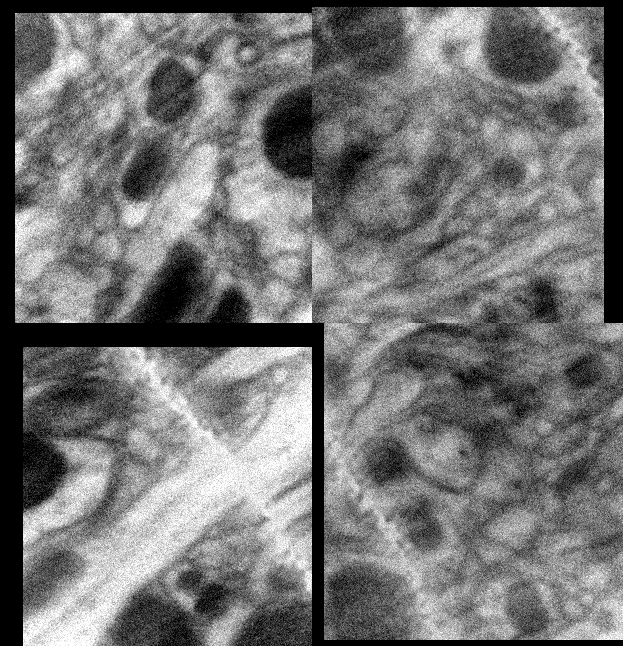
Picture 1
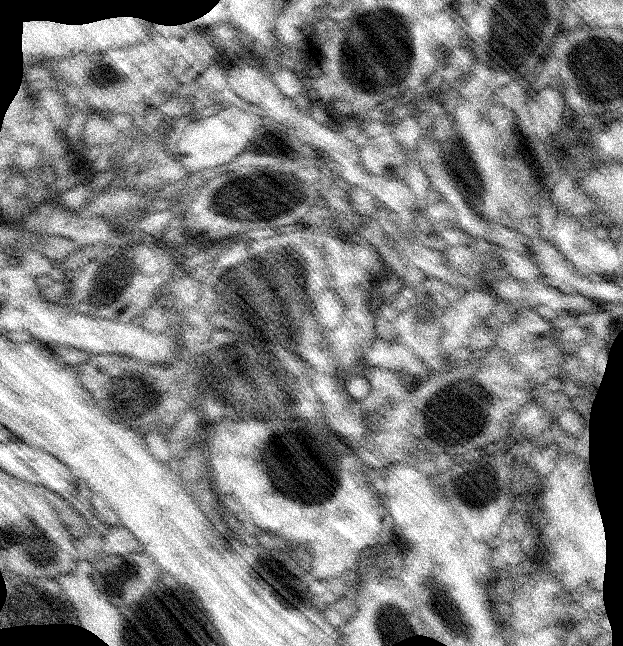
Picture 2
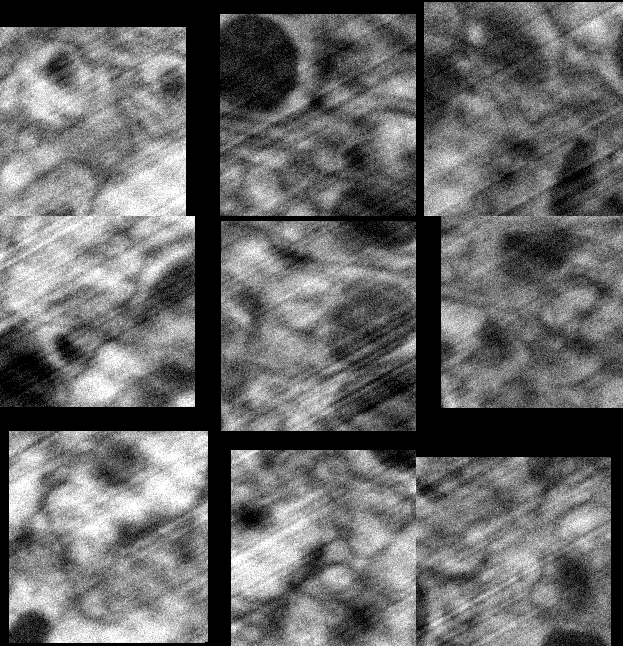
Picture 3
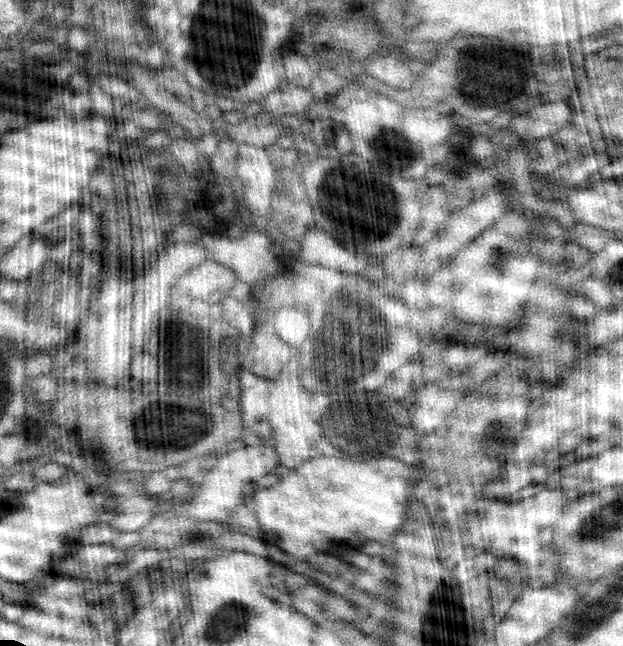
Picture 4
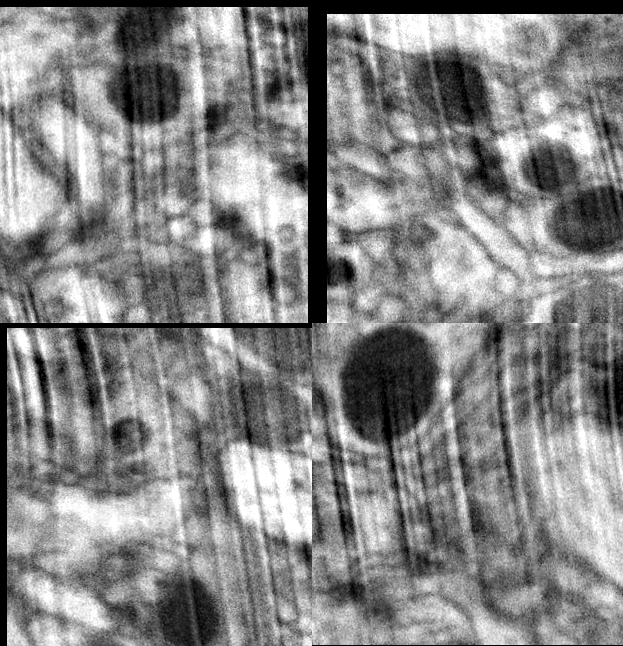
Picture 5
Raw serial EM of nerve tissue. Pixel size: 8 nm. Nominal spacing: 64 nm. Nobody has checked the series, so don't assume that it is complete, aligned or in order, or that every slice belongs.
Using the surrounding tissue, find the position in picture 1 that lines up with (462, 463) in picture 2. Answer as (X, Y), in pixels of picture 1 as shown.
(160, 144)

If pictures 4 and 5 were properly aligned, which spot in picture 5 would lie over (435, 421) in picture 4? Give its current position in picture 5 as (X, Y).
(185, 402)

